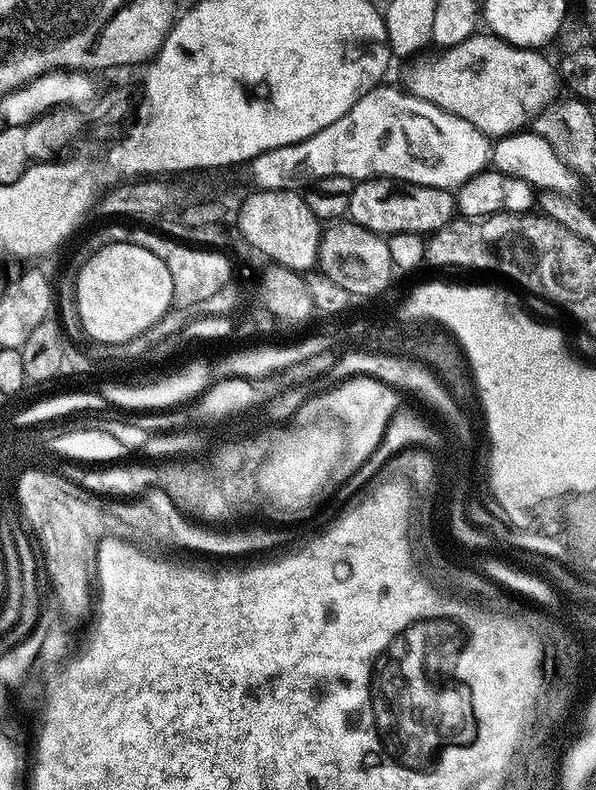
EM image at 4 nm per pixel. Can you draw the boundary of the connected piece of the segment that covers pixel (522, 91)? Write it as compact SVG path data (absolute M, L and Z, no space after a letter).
M477 34L466 38L457 44L449 44L443 49L441 56L431 60L425 54L409 59L404 68L403 91L409 92L423 100L428 100L434 106L454 114L458 118L466 118L470 126L474 126L489 138L508 136L515 132L525 131L533 120L543 112L553 107L552 99L556 91L561 91L562 81L558 75L558 68L543 55L540 50L531 48L516 48L491 34Z

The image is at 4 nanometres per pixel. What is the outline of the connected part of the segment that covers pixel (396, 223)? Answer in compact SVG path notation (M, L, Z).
M375 176L359 181L353 187L348 216L351 223L387 238L400 232L431 234L446 226L454 216L454 196L443 188L431 188L395 180L390 176Z

